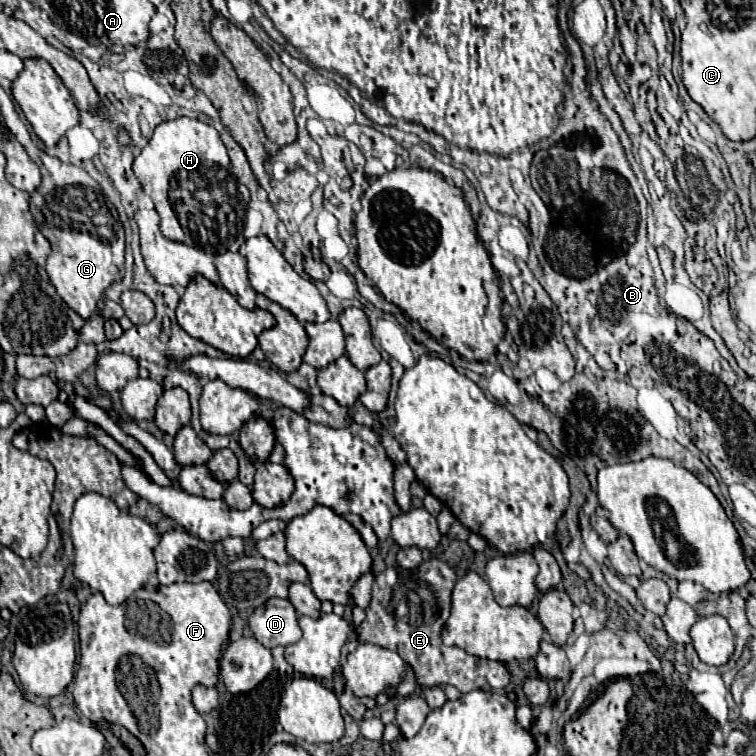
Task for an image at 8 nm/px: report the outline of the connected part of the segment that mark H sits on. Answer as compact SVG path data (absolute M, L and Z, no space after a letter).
M184 116L176 120L160 122L150 142L134 160L134 174L140 180L144 192L154 200L156 212L160 214L160 230L166 238L200 248L208 254L240 250L244 242L242 232L244 232L244 220L246 220L246 200L238 190L238 182L232 174L226 146L216 128Z

